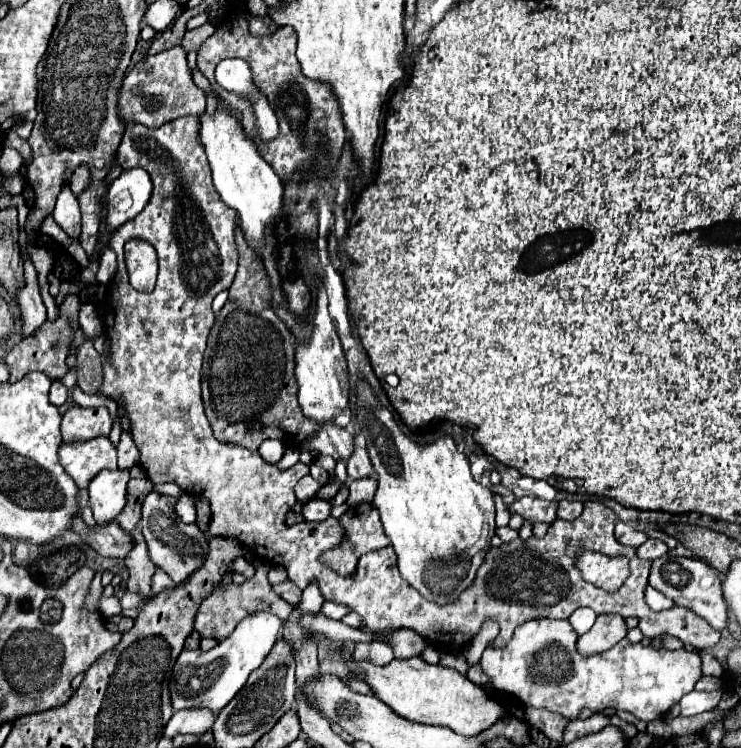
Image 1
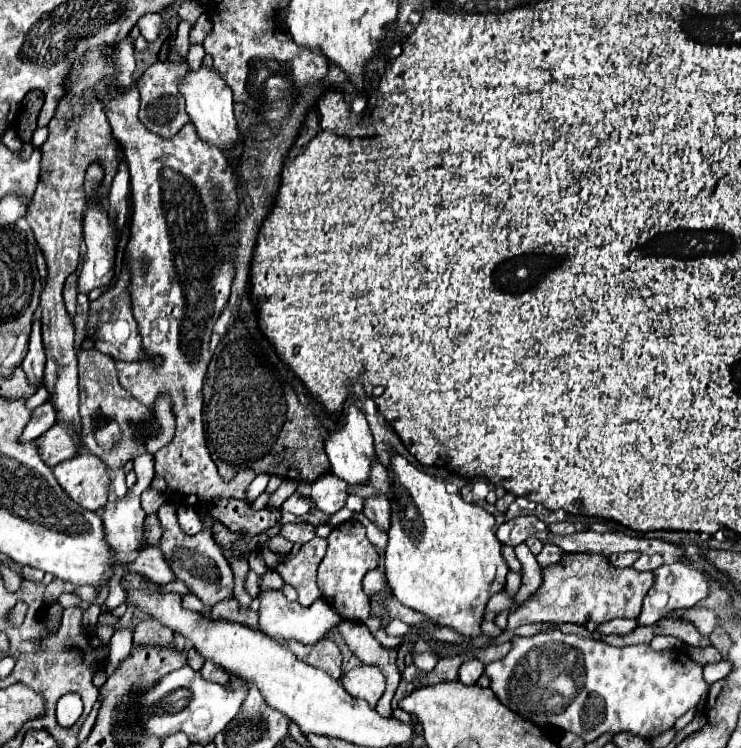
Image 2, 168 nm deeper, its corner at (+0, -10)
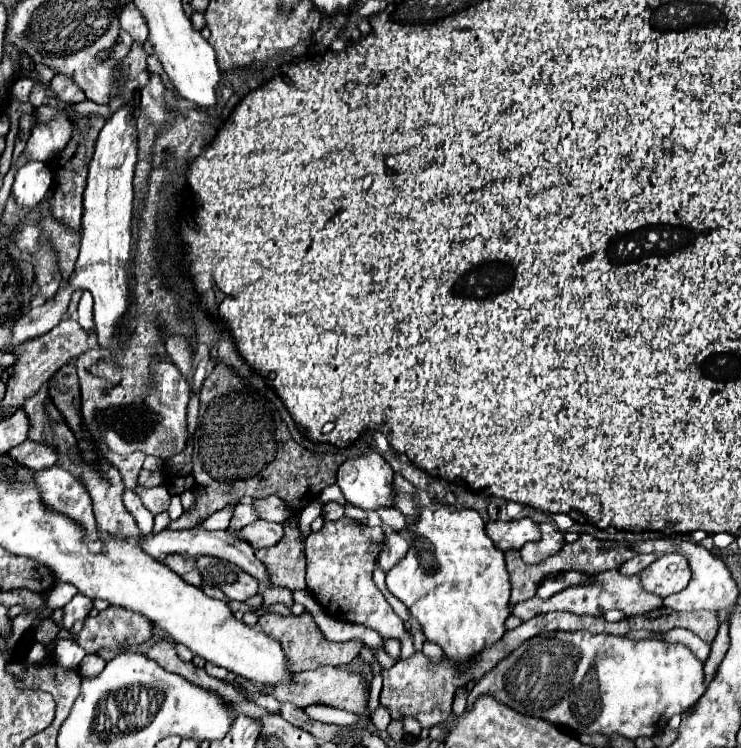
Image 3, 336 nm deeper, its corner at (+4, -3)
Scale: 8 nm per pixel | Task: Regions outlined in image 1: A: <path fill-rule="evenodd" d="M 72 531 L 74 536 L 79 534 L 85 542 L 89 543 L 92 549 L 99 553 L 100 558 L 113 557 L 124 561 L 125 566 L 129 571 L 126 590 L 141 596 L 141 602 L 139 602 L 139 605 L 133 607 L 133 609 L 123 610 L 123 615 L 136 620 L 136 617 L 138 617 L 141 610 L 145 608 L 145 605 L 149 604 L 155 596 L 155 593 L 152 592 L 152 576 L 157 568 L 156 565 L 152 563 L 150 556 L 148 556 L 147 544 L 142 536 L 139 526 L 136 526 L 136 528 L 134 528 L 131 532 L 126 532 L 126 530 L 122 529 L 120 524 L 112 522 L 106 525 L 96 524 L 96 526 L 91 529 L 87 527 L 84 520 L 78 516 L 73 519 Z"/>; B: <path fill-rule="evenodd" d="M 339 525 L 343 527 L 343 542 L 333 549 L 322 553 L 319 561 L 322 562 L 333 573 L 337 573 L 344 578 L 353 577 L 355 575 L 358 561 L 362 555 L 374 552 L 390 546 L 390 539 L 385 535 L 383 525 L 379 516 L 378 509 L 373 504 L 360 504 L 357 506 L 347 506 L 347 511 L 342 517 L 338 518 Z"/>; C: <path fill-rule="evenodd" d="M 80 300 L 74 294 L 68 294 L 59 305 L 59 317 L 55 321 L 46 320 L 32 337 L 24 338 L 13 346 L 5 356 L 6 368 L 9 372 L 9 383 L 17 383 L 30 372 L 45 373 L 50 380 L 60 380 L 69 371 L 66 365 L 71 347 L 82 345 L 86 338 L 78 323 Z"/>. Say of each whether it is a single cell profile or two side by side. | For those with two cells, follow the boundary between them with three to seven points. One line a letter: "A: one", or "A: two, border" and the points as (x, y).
A: two, border (131, 532), (134, 544), (128, 554), (122, 559)
B: one
C: one

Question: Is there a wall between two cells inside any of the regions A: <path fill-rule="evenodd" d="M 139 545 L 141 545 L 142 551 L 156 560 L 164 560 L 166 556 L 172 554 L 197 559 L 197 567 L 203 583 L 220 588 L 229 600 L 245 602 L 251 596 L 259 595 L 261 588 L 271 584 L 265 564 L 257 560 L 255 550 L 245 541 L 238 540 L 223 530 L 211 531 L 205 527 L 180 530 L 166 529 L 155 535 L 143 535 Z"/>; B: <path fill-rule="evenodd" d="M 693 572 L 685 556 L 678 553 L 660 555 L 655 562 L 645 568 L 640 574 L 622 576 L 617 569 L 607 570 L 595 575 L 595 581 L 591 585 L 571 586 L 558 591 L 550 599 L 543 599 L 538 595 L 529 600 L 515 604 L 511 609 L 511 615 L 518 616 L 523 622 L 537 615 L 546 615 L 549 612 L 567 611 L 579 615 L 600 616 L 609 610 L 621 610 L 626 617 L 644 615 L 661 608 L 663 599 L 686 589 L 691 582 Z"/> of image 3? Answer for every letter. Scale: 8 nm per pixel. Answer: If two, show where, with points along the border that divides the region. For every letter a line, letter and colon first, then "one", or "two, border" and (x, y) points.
A: two, border (197, 559), (202, 555), (212, 555), (230, 561), (249, 573), (258, 582), (260, 588)
B: two, border (637, 575), (639, 584), (645, 591), (654, 593), (662, 599)

